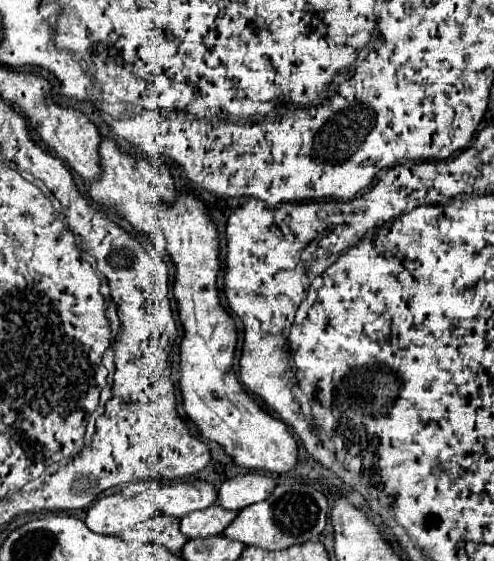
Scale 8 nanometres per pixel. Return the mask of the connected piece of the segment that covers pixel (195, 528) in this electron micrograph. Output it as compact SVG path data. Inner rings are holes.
M212 505L206 511L194 511L186 517L182 517L180 519L180 531L188 539L220 535L236 519L236 515L238 515L236 511L226 511L222 507Z

